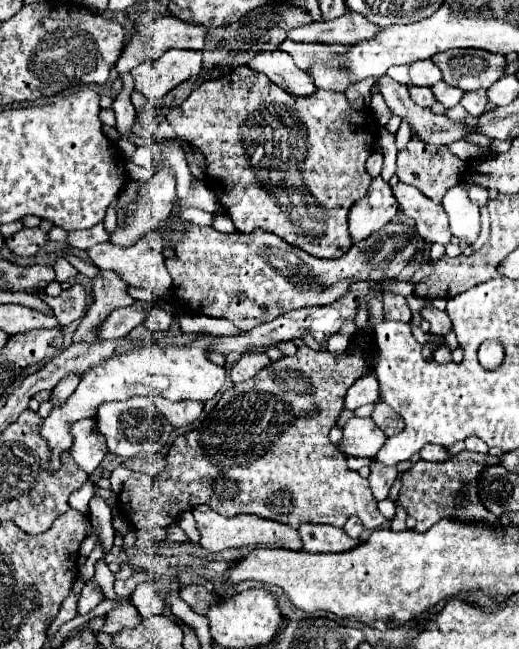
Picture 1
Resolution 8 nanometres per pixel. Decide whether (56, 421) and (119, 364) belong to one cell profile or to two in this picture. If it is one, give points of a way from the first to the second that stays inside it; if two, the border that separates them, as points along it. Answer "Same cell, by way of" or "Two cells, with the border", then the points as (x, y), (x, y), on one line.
Same cell, by way of (91, 395)

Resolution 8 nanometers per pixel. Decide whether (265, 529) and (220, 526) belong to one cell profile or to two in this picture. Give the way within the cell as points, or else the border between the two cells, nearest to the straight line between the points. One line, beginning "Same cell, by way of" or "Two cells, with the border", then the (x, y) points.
Same cell, by way of (265, 528)

